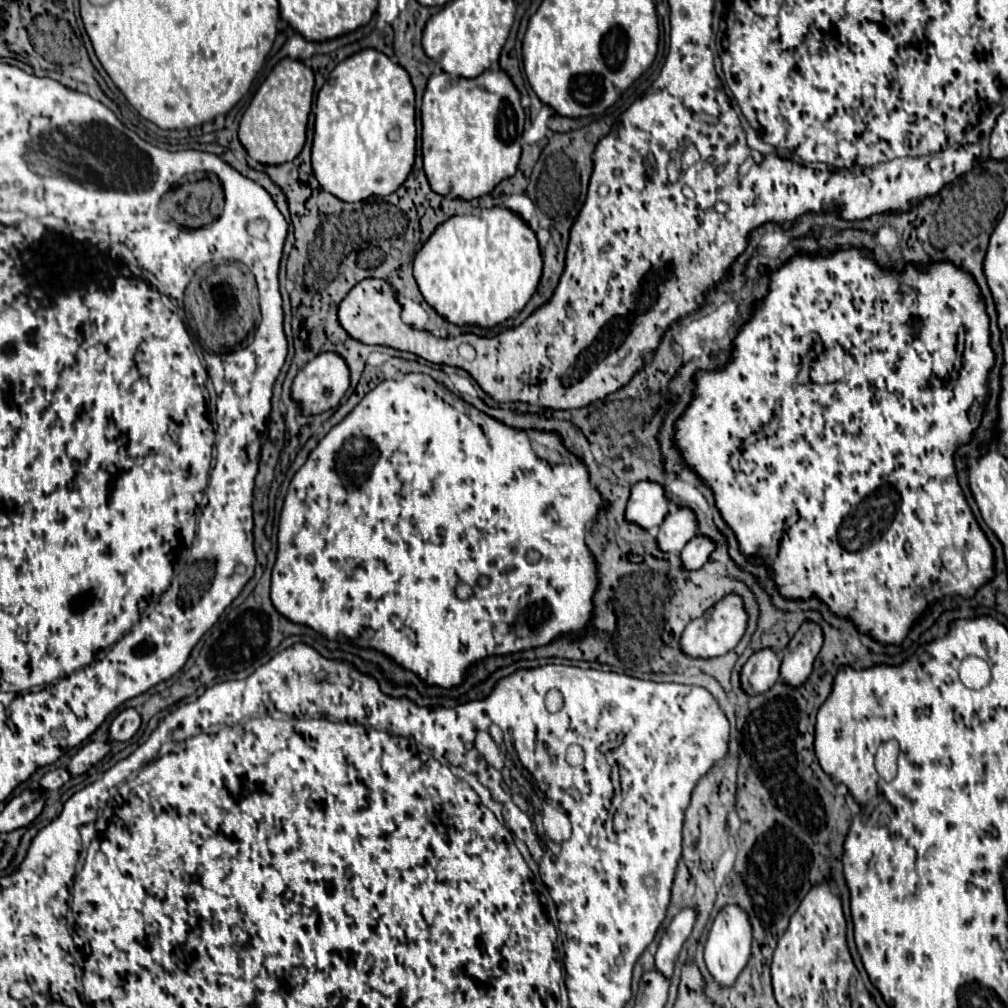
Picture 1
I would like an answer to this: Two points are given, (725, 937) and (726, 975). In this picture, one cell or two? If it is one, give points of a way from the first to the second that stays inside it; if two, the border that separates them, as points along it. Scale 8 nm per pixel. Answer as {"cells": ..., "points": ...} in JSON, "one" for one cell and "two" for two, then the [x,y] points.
{"cells":"one","points":[[730,958]]}

